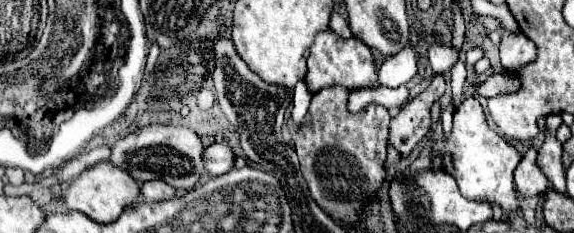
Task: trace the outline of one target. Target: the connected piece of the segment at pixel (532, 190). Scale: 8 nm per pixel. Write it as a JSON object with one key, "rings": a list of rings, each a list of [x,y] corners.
{"rings":[[[531,148],[515,168],[515,186],[523,198],[545,192],[547,184],[549,184],[545,174],[541,174],[541,170],[535,166],[535,156],[537,156],[537,152]]]}

